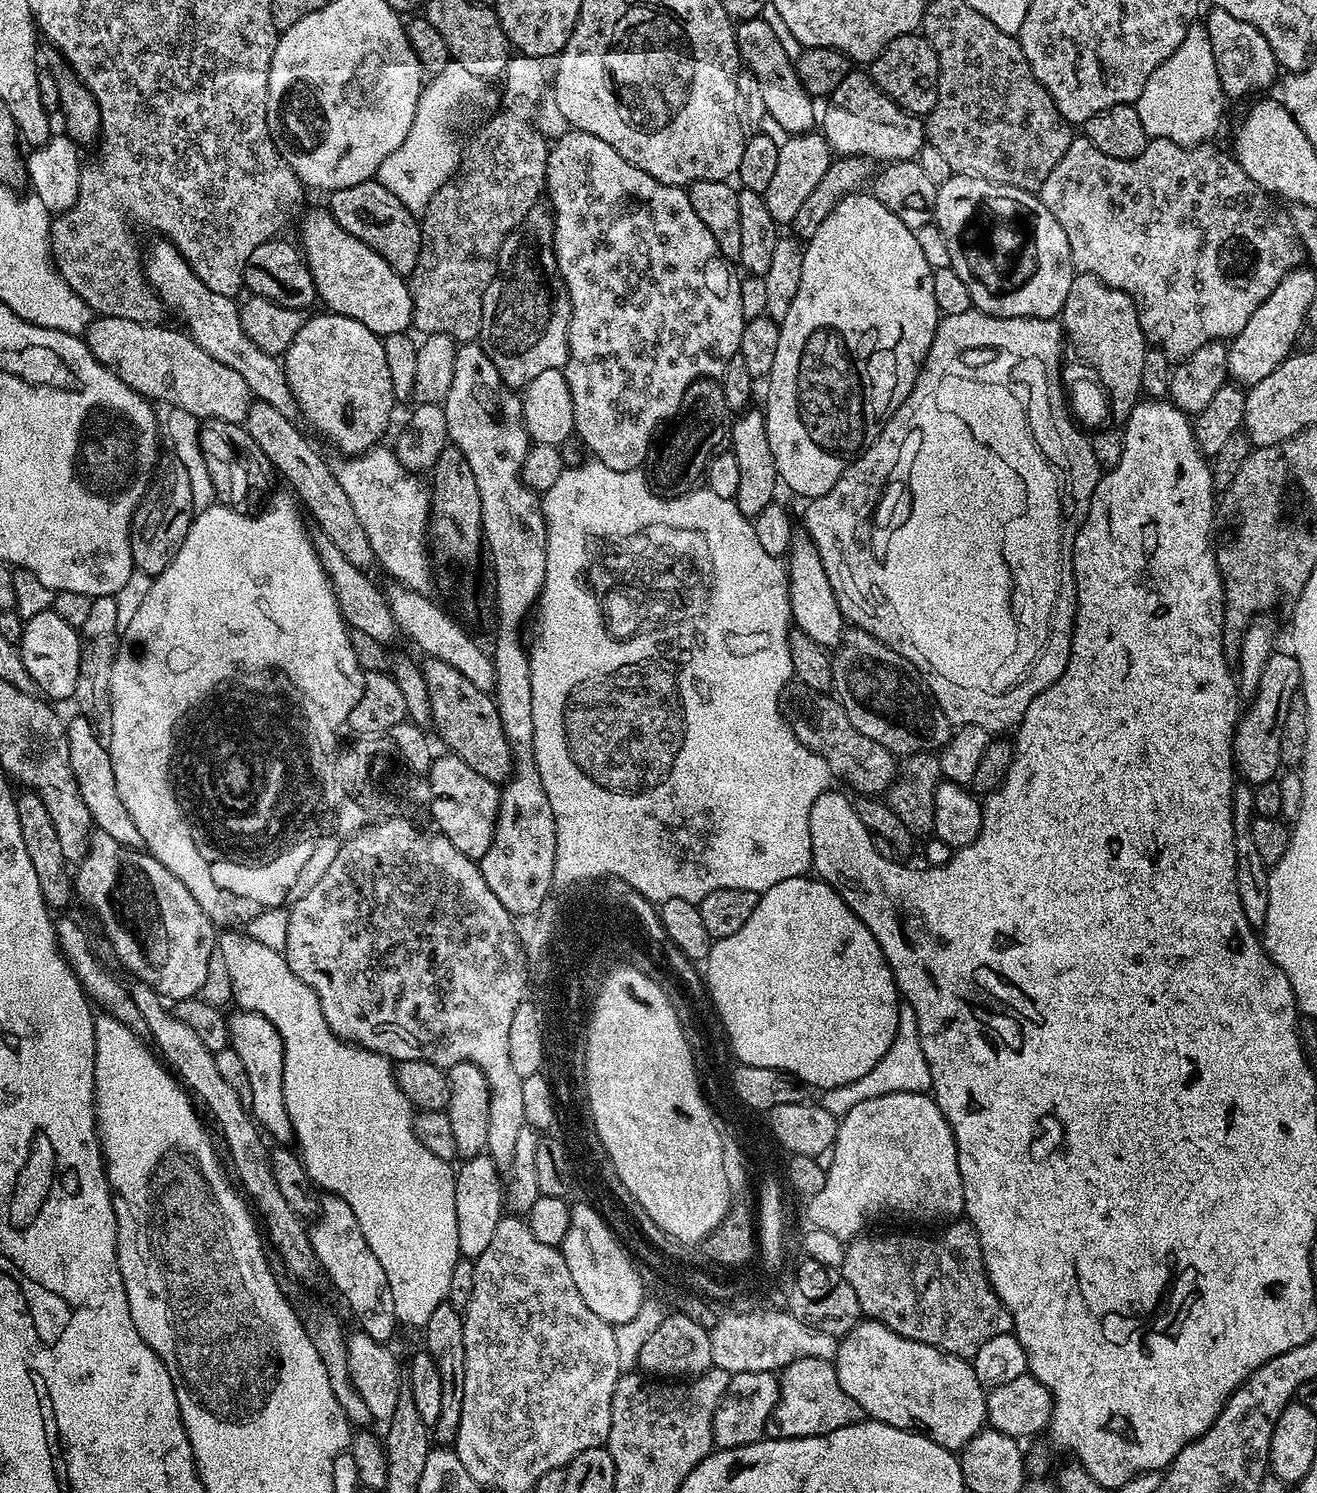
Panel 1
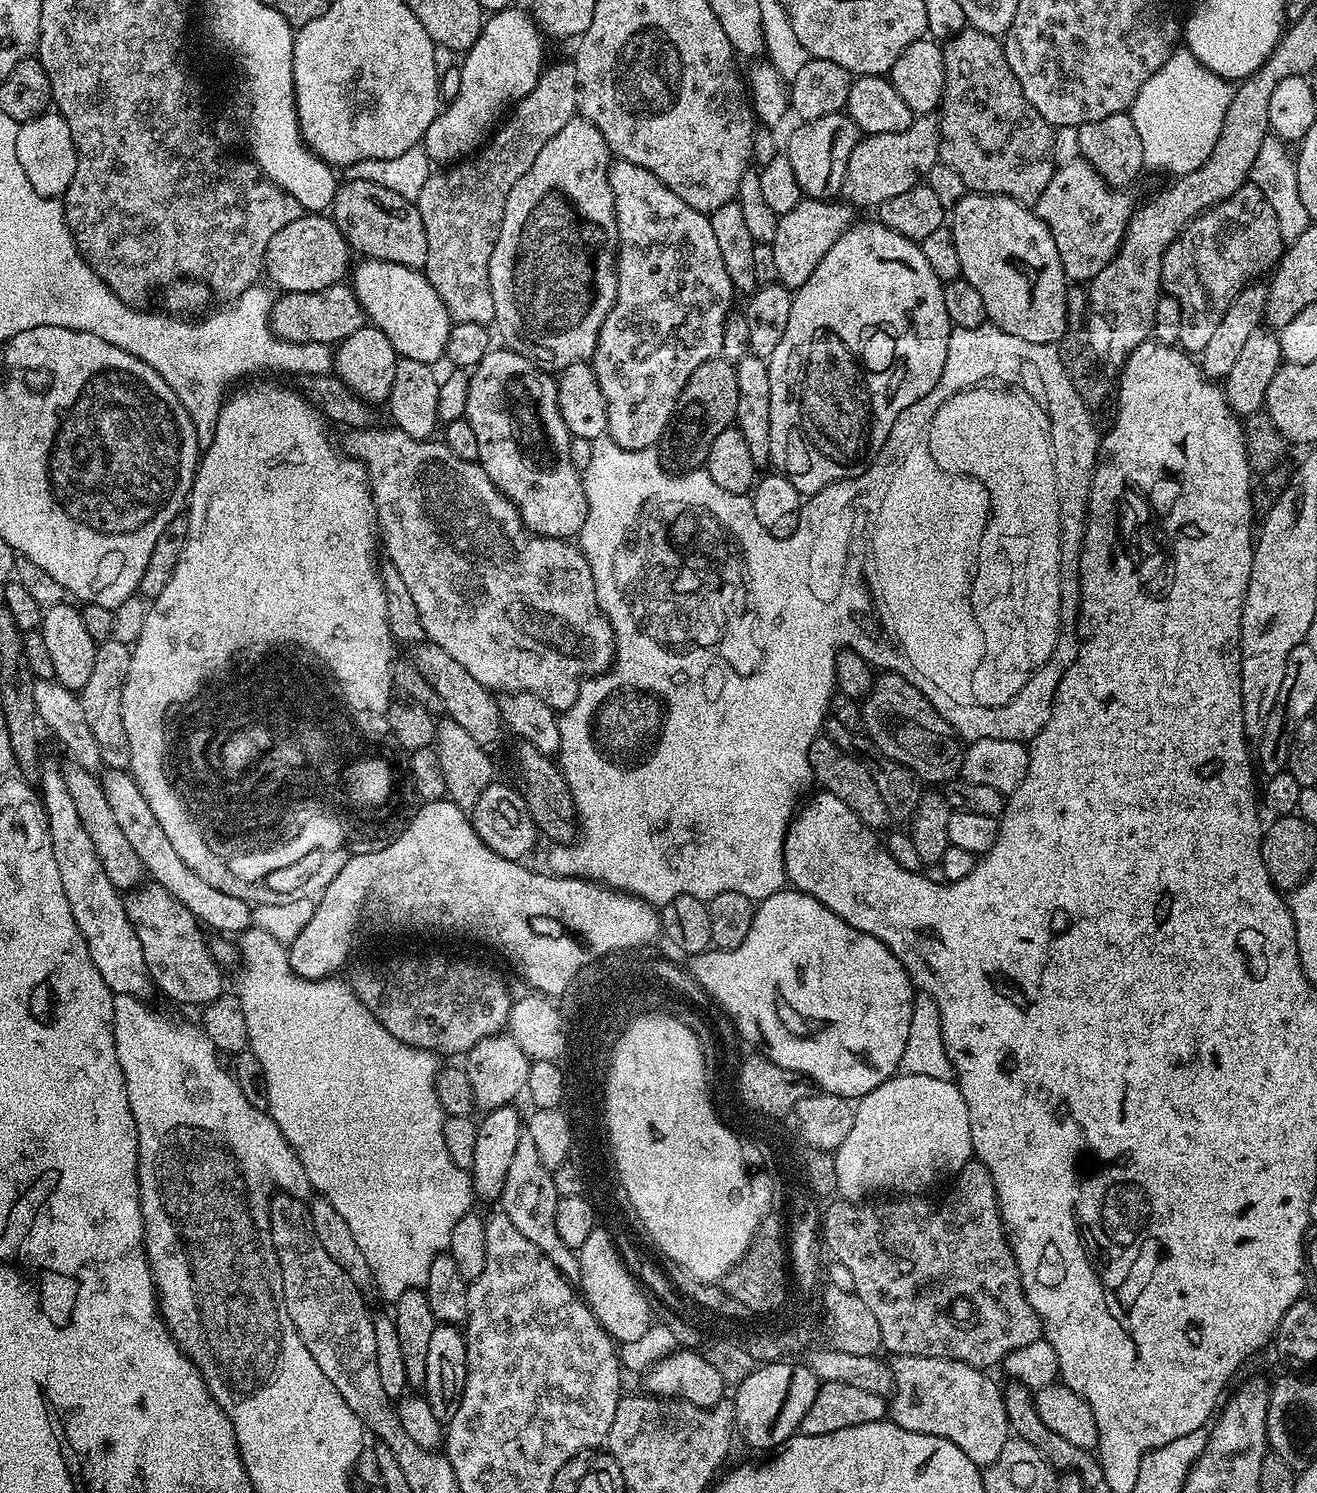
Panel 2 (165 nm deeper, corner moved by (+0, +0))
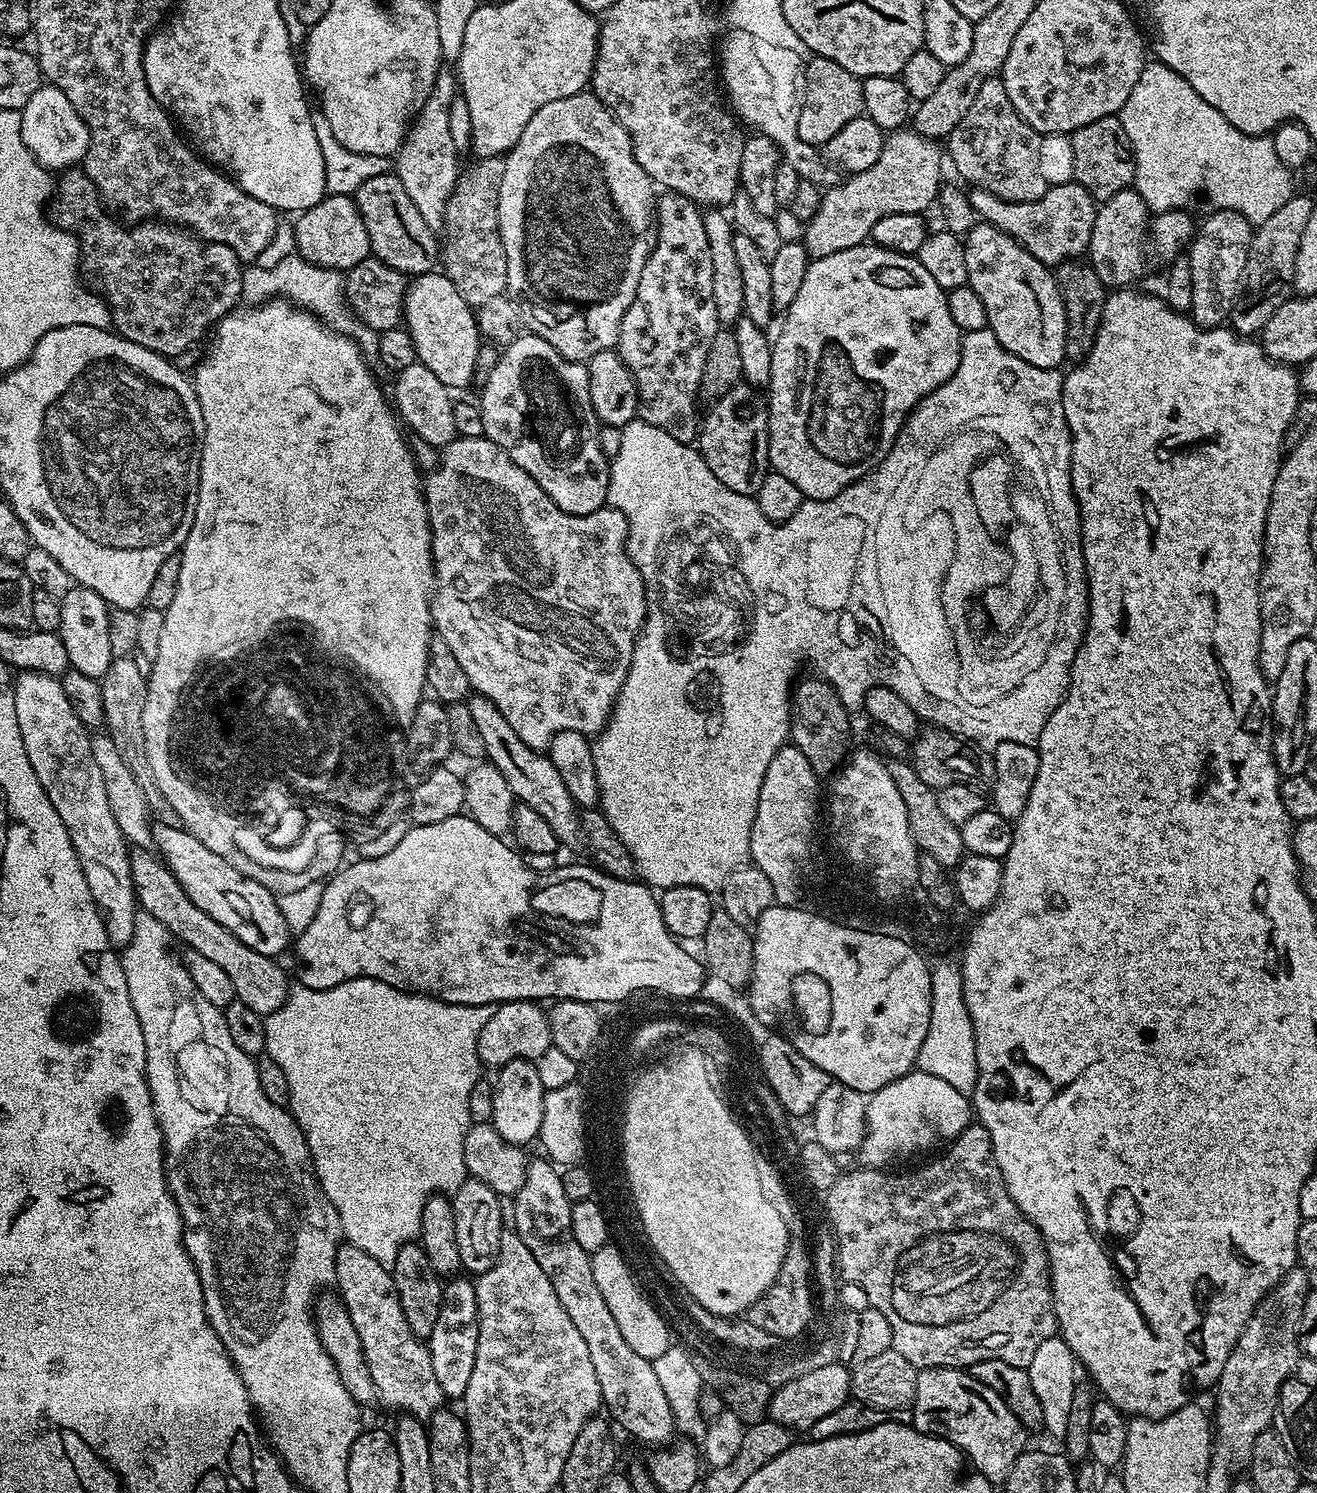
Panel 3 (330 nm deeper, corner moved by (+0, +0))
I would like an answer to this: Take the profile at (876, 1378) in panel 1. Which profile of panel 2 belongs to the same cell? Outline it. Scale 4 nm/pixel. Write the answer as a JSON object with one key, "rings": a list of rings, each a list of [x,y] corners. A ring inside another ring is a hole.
{"rings":[[[898,1356],[891,1361],[892,1377],[896,1383],[895,1389],[890,1397],[890,1420],[891,1423],[897,1424],[902,1430],[914,1430],[918,1434],[930,1434],[938,1438],[946,1438],[950,1442],[954,1442],[954,1446],[958,1446],[958,1450],[962,1450],[962,1454],[966,1454],[966,1458],[970,1458],[970,1462],[974,1462],[977,1468],[983,1470],[989,1464],[994,1462],[994,1458],[998,1458],[998,1454],[1002,1454],[1002,1446],[1006,1446],[1006,1442],[1010,1438],[1010,1425],[1006,1418],[1006,1406],[1004,1405],[1004,1394],[1001,1385],[995,1384],[988,1377],[987,1371],[976,1368],[972,1364],[963,1364],[961,1360],[948,1360],[945,1356]]]}

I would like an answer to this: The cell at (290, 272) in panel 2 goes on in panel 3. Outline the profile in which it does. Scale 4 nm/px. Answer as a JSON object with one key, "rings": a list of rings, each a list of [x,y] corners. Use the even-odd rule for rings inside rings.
{"rings":[[[325,195],[306,212],[299,213],[297,220],[300,221],[294,224],[296,252],[311,264],[347,270],[369,259],[372,250],[370,234],[366,234],[366,222],[362,222],[362,214],[358,214],[358,206],[352,196]]]}

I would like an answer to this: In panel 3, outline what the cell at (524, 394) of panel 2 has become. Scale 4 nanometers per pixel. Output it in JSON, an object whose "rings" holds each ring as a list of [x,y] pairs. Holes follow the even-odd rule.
{"rings":[[[521,334],[514,342],[503,345],[498,362],[490,370],[488,377],[482,381],[481,388],[484,389],[480,392],[478,403],[482,410],[484,437],[498,445],[506,454],[510,454],[510,458],[514,463],[522,466],[522,470],[526,470],[526,474],[530,474],[534,478],[534,482],[538,482],[538,486],[542,486],[542,490],[546,490],[546,494],[550,494],[550,498],[554,498],[554,506],[558,506],[566,514],[581,516],[582,514],[594,514],[594,510],[603,508],[608,504],[608,469],[610,460],[609,457],[602,454],[600,443],[598,442],[598,434],[602,425],[596,419],[590,402],[590,378],[588,377],[587,363],[579,360],[568,360],[562,354],[558,354],[558,350],[554,350],[554,346],[550,346],[550,342],[546,342],[546,338],[538,338],[531,334]]]}

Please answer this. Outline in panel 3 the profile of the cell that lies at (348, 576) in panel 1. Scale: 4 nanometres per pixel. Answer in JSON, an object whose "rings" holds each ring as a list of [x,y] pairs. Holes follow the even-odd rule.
{"rings":[[[479,694],[469,695],[467,701],[470,718],[482,734],[484,743],[484,756],[487,763],[492,764],[506,778],[506,786],[510,786],[512,795],[517,801],[530,810],[534,810],[554,830],[557,841],[568,848],[580,848],[582,844],[582,812],[570,798],[570,790],[566,790],[566,782],[562,782],[562,774],[558,774],[558,766],[554,766],[552,759],[543,751],[526,746],[518,734],[514,734],[510,722],[502,718],[502,713],[485,696]]]}

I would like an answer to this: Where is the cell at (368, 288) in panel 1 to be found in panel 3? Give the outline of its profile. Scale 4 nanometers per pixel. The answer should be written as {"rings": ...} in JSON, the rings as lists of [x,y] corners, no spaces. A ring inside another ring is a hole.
{"rings":[[[433,270],[415,277],[404,296],[403,327],[414,342],[419,363],[424,364],[450,390],[464,388],[476,380],[476,363],[482,337],[472,305],[458,294],[458,286],[443,271]]]}

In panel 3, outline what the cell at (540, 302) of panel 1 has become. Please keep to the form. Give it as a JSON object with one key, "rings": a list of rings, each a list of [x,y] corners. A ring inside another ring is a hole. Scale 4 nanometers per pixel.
{"rings":[[[585,90],[570,98],[558,98],[558,102],[546,102],[530,122],[526,122],[526,130],[522,130],[522,138],[518,138],[515,146],[507,152],[504,159],[506,174],[502,174],[502,190],[498,190],[498,230],[502,238],[502,246],[506,250],[506,289],[507,295],[513,297],[520,311],[523,327],[538,338],[546,338],[558,354],[568,360],[587,362],[594,354],[615,349],[618,334],[622,326],[622,318],[626,310],[630,310],[630,302],[634,302],[634,294],[638,294],[638,278],[642,278],[642,266],[646,266],[646,258],[656,244],[654,214],[651,208],[658,199],[657,185],[638,166],[634,158],[633,143],[630,134],[614,118],[614,114],[600,99]]]}

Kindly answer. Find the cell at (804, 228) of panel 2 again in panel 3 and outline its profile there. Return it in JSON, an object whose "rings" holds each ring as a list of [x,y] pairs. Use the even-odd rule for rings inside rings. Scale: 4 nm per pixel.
{"rings":[[[896,130],[885,135],[882,154],[878,154],[878,162],[874,162],[870,170],[851,173],[843,182],[829,187],[821,195],[818,214],[803,225],[802,243],[809,257],[838,254],[838,250],[850,250],[850,246],[865,243],[871,237],[878,218],[886,218],[886,214],[927,213],[927,208],[935,205],[942,187],[940,156],[942,160],[941,145],[914,130]]]}

